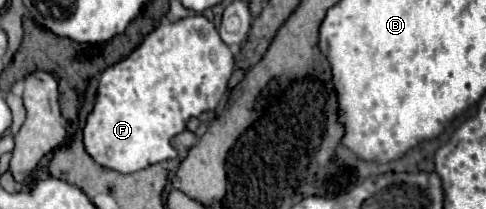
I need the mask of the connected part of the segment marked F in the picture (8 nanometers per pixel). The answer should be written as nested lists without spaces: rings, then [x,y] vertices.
[[[163,17],[159,24],[150,35],[146,35],[138,49],[134,49],[126,59],[108,67],[102,73],[98,99],[84,127],[86,151],[94,157],[96,163],[120,173],[136,173],[154,163],[174,159],[176,151],[172,149],[170,139],[186,131],[186,125],[192,117],[200,117],[208,109],[216,109],[216,105],[226,93],[228,79],[234,71],[230,47],[220,39],[216,25],[208,17],[184,17],[174,25]]]

